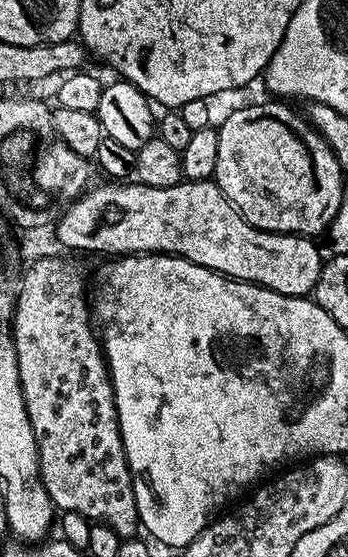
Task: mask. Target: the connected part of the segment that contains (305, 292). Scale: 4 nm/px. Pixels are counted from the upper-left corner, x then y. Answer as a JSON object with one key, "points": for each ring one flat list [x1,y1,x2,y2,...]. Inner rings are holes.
{"points":[[213,179,187,180,176,186,144,186,137,182,102,182,87,187,86,191,63,211,53,225,52,231,58,235,58,240,66,248,75,248,78,252,107,252,107,257,117,258,119,256,133,256,135,254,169,254,172,256,183,256,188,262,196,262,196,266,204,266,213,272,219,272,230,276,234,280,247,280,249,284,259,284,265,288,276,290,276,294,288,294,289,296,309,297,316,286,316,278,320,276,320,270,324,263,324,256,318,253,318,248,313,239,308,236,289,236,287,232,265,232,256,226,252,226,240,213,230,204,230,199,222,193]]}

